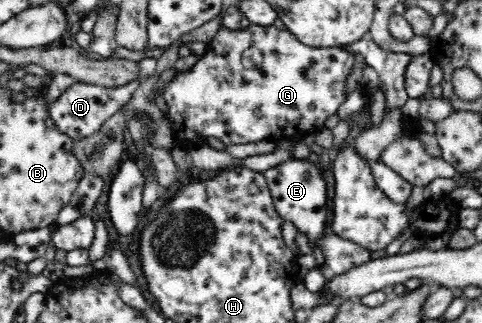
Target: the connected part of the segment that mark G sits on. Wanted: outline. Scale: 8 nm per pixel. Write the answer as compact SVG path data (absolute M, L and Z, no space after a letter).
M249 25L245 29L227 29L221 26L215 36L210 41L205 54L195 62L190 69L176 71L172 80L163 90L163 98L166 100L167 112L166 121L169 128L175 134L178 142L185 146L195 146L202 142L202 139L217 138L225 145L230 144L249 144L249 142L259 142L259 140L269 140L269 142L280 143L282 140L293 141L298 143L302 141L305 134L317 133L328 116L336 114L336 110L345 102L347 93L345 92L345 80L351 73L352 66L355 62L354 55L347 52L342 47L315 48L303 44L296 39L295 35L287 30L279 30L274 25L261 26Z

